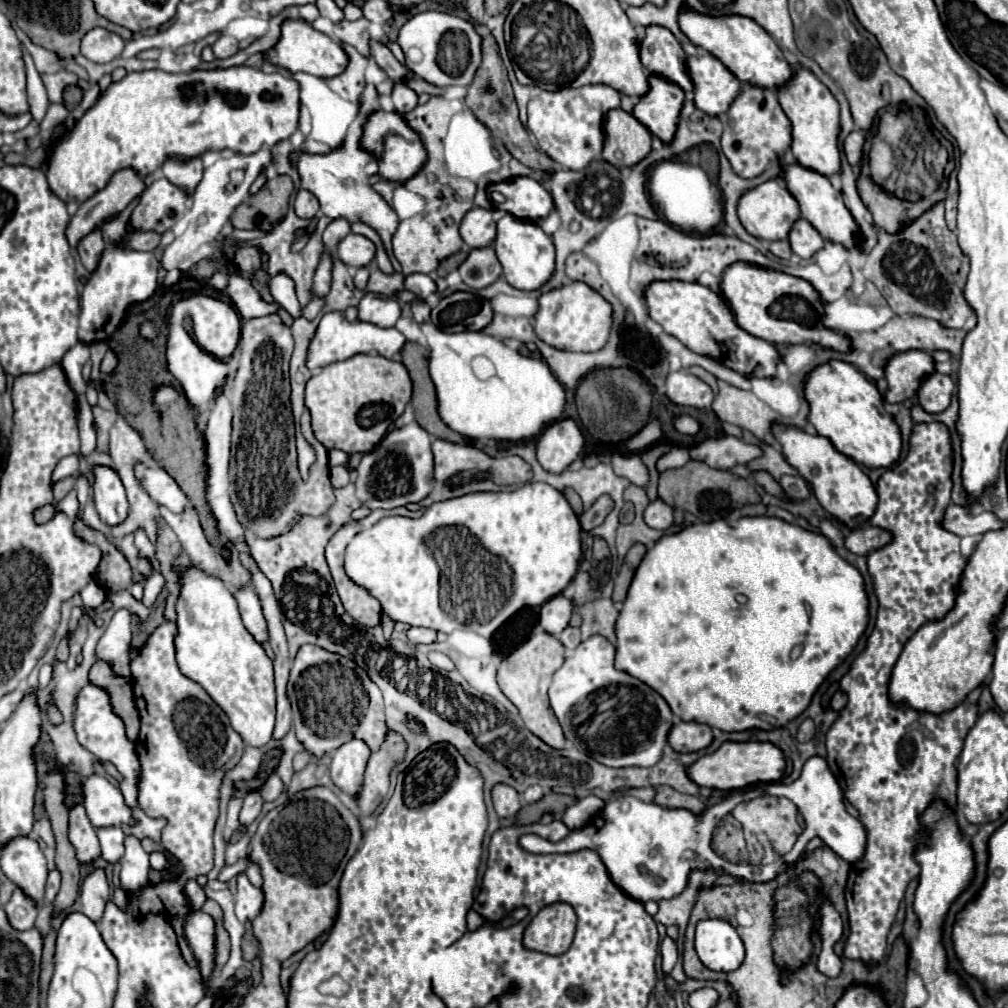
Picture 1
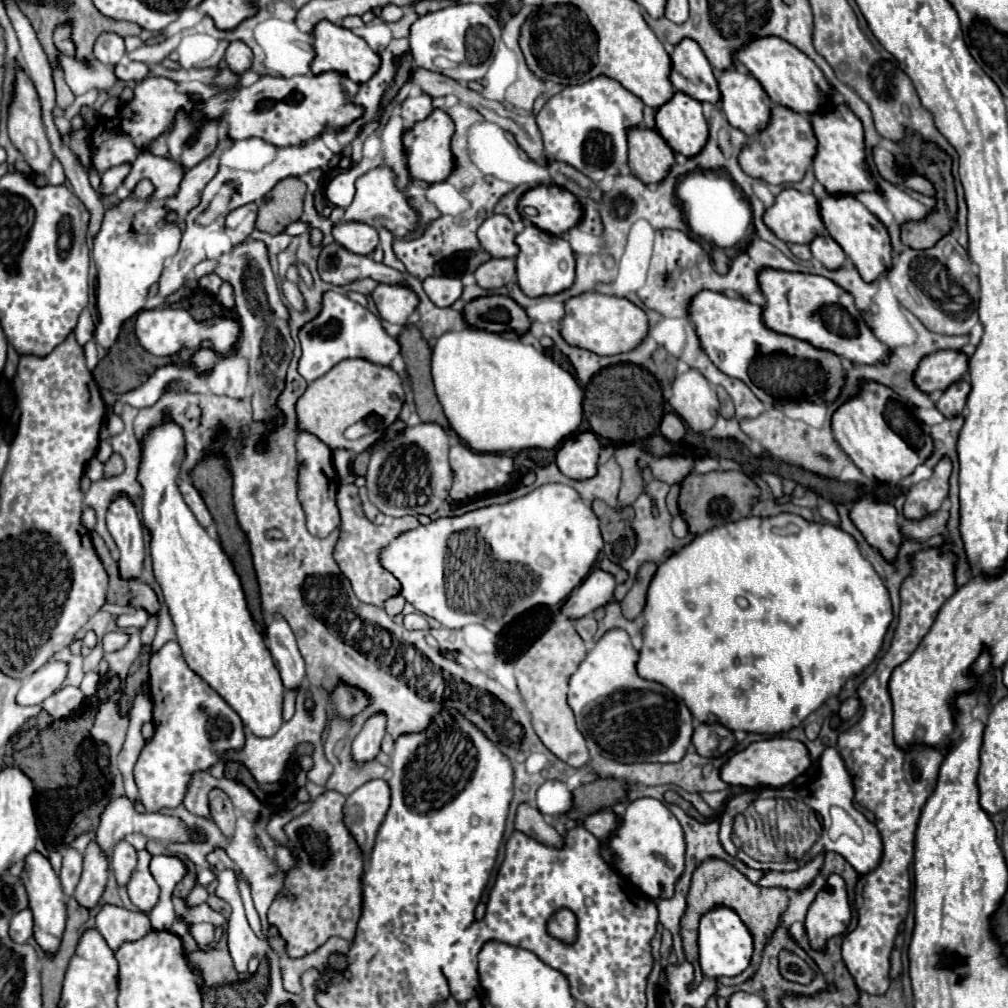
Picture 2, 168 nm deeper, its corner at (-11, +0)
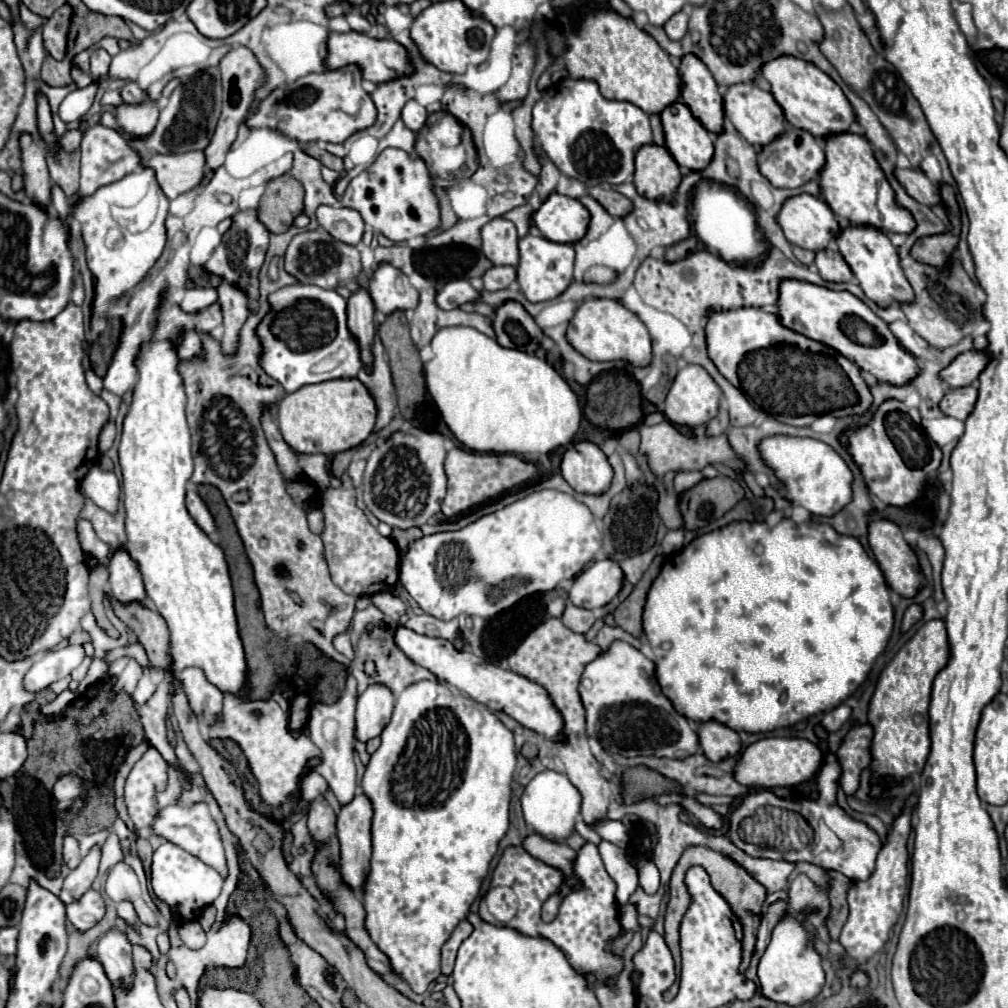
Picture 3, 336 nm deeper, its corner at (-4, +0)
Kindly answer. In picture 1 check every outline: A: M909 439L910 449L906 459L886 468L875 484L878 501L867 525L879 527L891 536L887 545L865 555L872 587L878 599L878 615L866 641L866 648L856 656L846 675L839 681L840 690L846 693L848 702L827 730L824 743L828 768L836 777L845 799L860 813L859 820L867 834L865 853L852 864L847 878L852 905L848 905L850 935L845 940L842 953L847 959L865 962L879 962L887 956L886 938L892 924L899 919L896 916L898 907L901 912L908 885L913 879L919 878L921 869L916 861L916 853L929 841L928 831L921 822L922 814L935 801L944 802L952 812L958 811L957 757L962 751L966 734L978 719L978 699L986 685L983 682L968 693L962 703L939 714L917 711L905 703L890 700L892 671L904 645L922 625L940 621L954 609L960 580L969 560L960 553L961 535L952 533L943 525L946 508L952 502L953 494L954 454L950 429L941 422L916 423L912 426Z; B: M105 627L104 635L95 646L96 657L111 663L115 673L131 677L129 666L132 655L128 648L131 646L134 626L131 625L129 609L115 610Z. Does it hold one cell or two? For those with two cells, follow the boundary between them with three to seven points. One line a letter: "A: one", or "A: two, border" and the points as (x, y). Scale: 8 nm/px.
A: one
B: one

